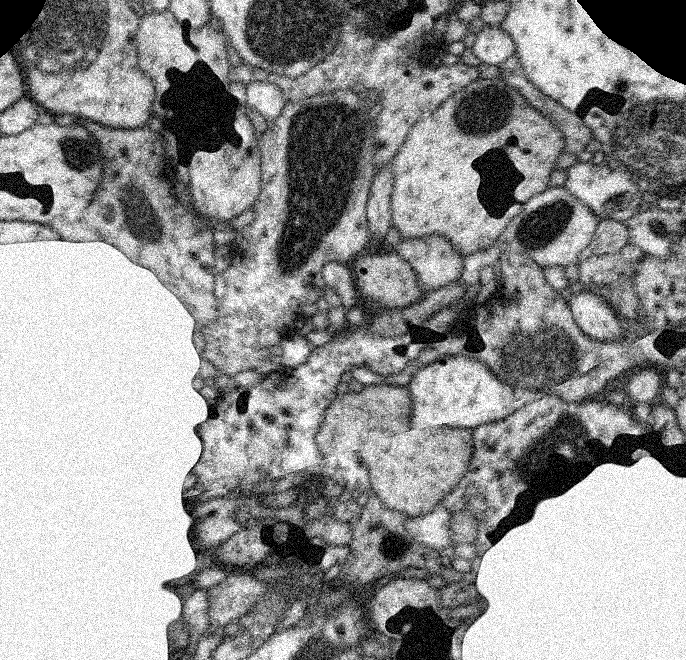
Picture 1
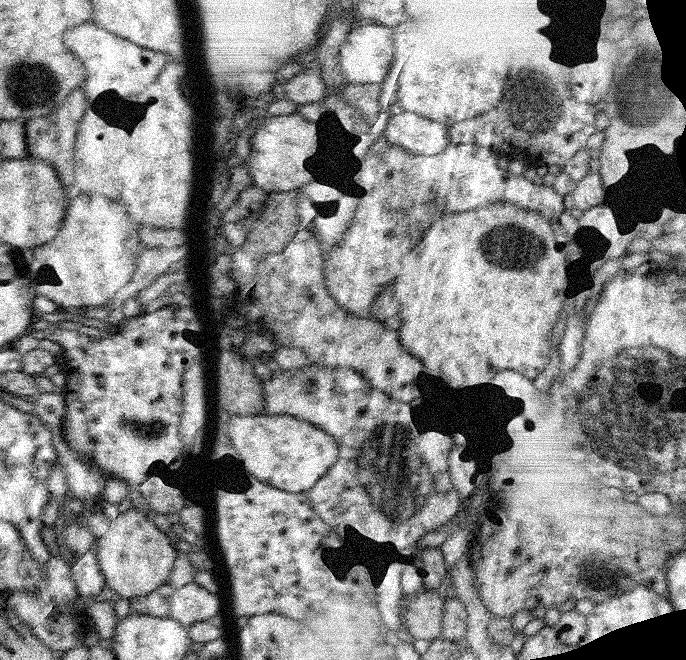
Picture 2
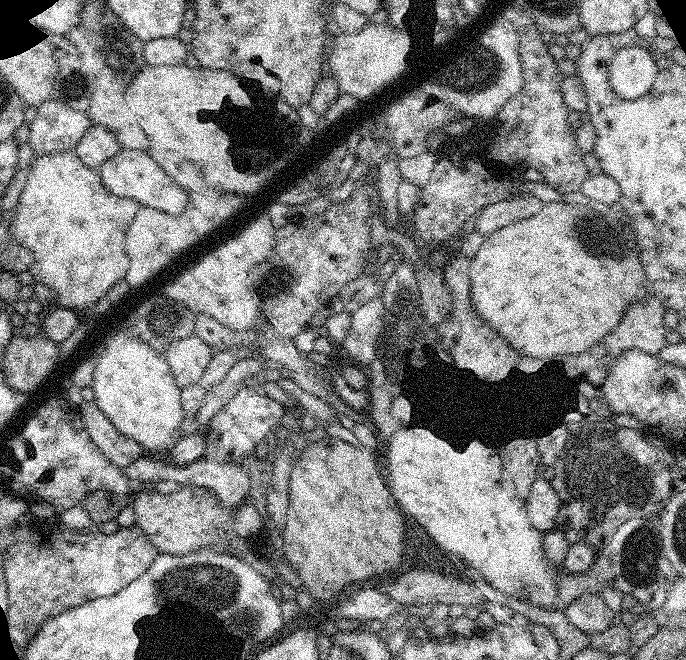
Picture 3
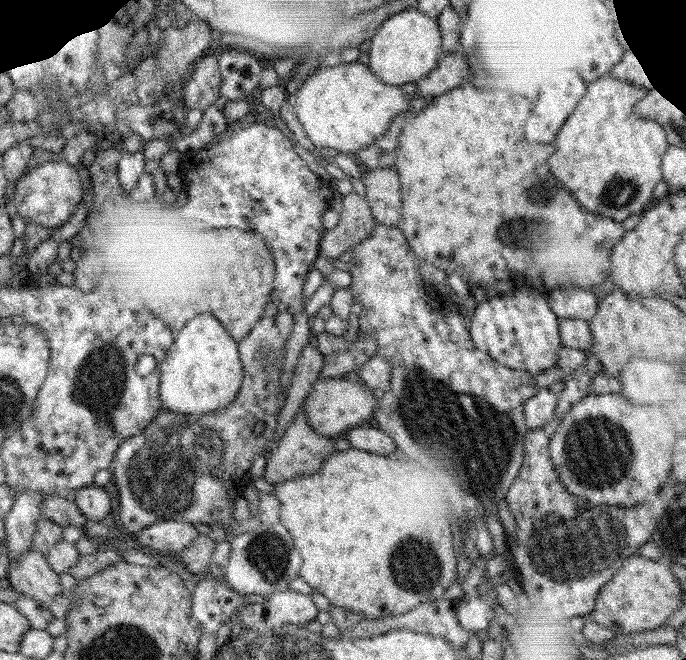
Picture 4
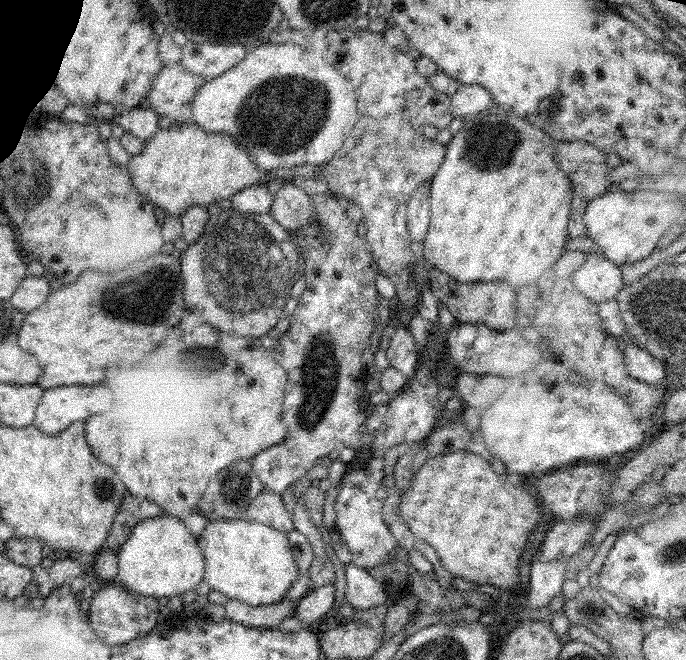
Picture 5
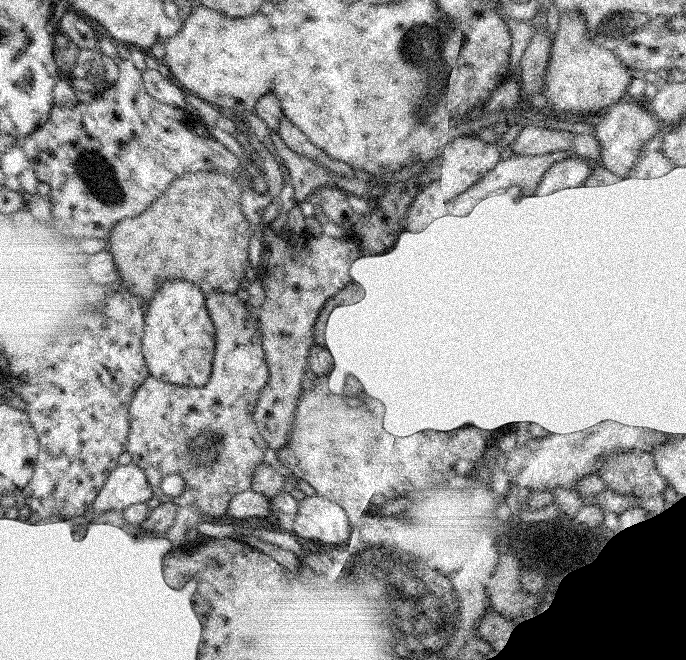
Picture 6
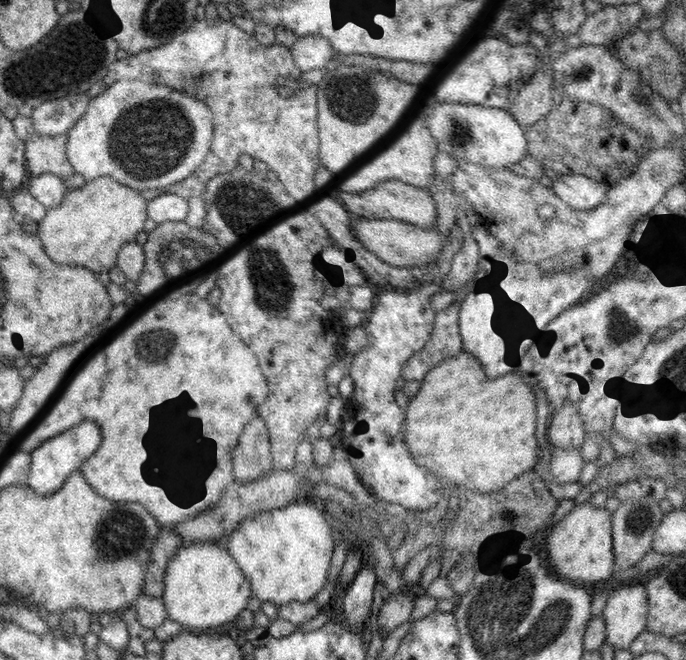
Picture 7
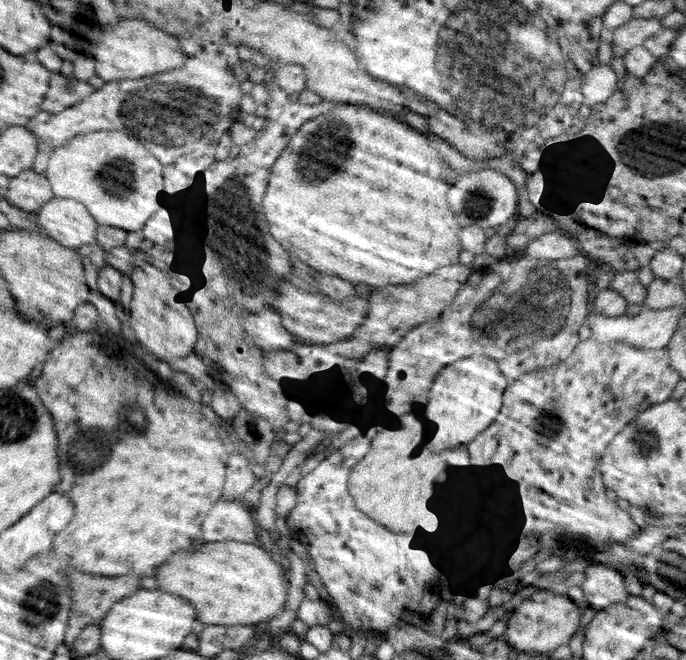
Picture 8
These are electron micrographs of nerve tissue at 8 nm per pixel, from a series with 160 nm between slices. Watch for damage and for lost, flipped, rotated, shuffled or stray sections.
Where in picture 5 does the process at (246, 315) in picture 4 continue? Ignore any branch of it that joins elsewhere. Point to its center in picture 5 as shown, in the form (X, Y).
(479, 523)

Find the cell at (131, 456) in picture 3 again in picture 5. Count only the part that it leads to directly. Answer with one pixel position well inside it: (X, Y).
(269, 617)

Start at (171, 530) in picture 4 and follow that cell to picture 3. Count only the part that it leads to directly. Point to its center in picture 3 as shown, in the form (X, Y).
(544, 501)

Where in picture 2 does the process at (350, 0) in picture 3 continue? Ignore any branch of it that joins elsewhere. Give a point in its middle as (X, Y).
(369, 46)

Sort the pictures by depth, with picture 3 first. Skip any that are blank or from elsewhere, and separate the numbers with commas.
3, 5, 7, 1, 4, 8, 2, 6

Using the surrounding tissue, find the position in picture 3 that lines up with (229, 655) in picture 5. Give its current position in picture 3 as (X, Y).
(46, 433)

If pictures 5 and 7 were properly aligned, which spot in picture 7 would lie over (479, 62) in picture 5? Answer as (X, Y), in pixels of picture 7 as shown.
(314, 15)

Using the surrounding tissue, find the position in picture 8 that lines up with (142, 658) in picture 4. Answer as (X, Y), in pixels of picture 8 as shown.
(629, 145)

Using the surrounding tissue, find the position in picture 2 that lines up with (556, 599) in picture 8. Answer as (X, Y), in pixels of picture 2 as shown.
(175, 574)

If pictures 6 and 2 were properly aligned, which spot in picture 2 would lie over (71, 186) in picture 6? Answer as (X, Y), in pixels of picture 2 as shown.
(116, 452)

